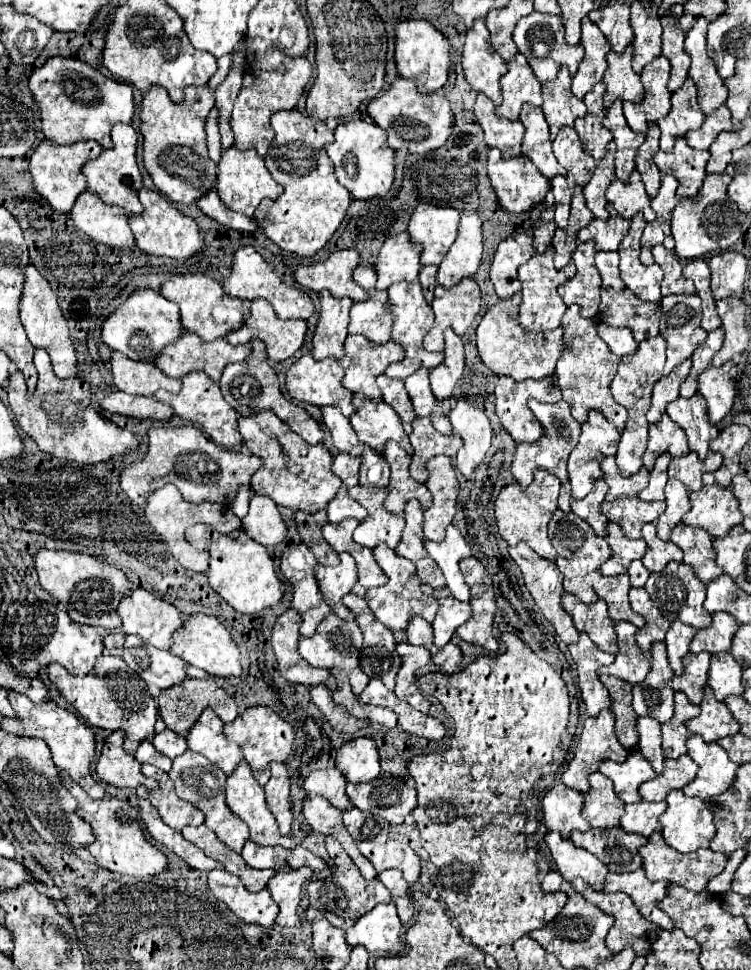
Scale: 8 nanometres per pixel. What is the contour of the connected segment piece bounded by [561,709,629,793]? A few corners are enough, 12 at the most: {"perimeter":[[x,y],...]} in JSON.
{"perimeter":[[609,709],[585,721],[565,785],[587,793],[603,761],[621,763],[617,741]]}

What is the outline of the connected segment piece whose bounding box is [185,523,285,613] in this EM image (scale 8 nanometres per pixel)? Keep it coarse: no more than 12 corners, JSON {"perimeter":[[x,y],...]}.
{"perimeter":[[197,523],[185,538],[209,549],[209,587],[235,611],[275,607],[285,585],[273,557],[243,529]]}

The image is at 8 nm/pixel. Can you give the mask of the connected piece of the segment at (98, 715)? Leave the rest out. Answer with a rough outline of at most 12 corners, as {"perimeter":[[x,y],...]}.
{"perimeter":[[103,655],[77,677],[49,681],[101,729],[125,731],[133,753],[155,735],[159,709],[123,657]]}

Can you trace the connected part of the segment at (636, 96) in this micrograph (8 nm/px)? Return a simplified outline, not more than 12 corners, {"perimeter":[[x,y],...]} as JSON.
{"perimeter":[[633,45],[609,53],[605,109],[617,99],[639,103],[643,89],[631,69]]}

